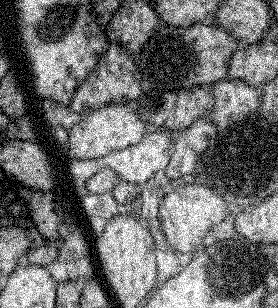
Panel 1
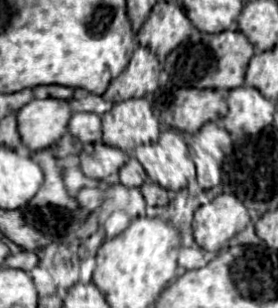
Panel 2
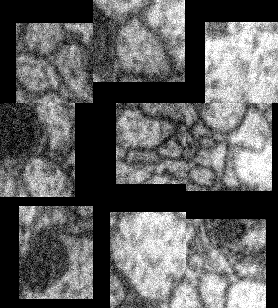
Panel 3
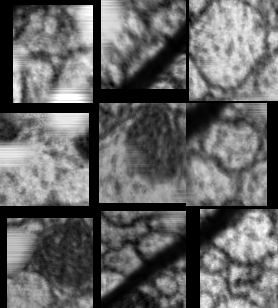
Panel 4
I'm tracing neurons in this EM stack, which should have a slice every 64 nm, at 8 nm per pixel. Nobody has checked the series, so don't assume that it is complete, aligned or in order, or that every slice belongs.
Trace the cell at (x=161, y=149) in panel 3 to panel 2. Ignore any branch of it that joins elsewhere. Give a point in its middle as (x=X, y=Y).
(x=133, y=175)

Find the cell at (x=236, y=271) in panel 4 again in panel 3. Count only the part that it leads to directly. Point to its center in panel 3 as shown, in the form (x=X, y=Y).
(x=140, y=156)

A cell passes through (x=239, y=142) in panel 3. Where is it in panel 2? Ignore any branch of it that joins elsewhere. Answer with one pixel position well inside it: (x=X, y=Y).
(x=6, y=132)

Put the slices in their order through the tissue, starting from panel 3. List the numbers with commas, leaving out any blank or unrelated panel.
3, 4, 1, 2

